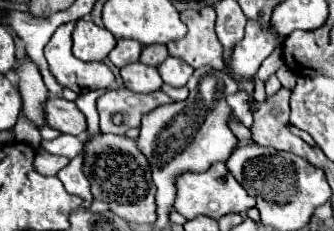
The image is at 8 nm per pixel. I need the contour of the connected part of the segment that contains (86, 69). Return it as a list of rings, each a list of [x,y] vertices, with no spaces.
[[[74,23],[62,25],[46,43],[44,57],[50,65],[50,73],[62,87],[78,95],[94,89],[108,89],[114,83],[114,73],[106,63],[84,63],[72,55],[72,29]]]

